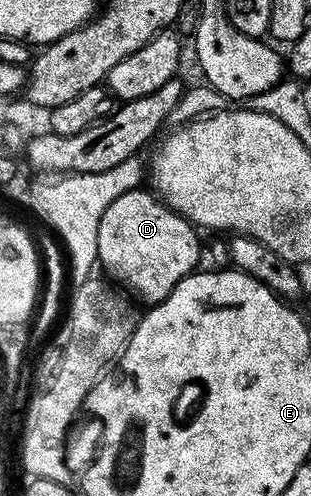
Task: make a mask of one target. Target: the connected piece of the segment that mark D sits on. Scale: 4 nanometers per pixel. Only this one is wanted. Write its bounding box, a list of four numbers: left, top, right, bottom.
[97,188,199,304]

